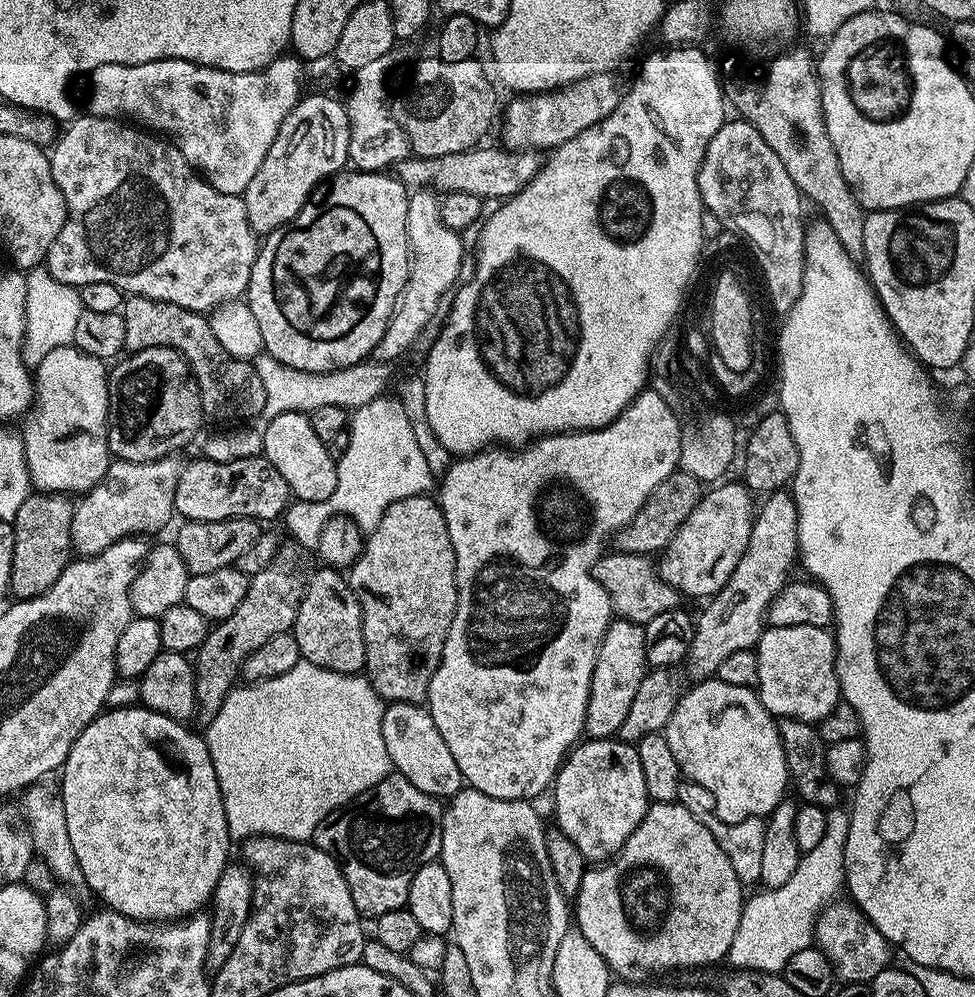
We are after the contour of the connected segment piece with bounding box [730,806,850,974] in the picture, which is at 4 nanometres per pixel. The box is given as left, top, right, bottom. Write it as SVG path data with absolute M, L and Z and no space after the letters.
M837 806L828 812L828 829L826 838L814 846L814 850L803 853L797 864L794 874L782 886L777 888L764 888L747 897L744 901L740 929L732 943L730 961L732 968L736 970L748 969L750 971L762 971L772 973L783 973L786 962L798 954L798 950L806 950L813 947L814 933L816 931L816 917L833 903L841 895L844 883L844 847L850 830L848 821L849 813L843 812L843 807Z

